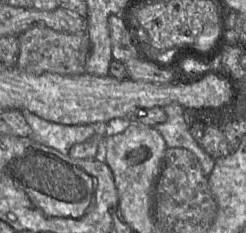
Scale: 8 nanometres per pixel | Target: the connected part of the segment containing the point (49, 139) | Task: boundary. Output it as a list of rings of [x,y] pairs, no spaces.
[[[22,110],[22,114],[27,124],[30,126],[32,130],[30,138],[37,143],[56,149],[63,155],[68,155],[69,150],[73,145],[77,143],[82,143],[90,139],[92,136],[94,136],[96,133],[97,126],[107,126],[107,125],[86,125],[86,124],[64,125],[44,120],[28,110]]]

